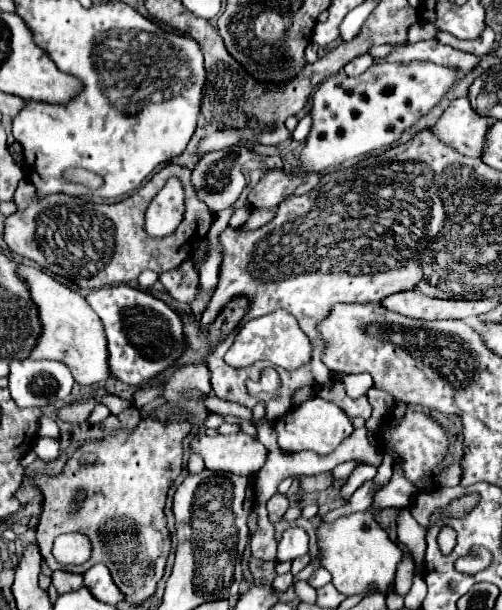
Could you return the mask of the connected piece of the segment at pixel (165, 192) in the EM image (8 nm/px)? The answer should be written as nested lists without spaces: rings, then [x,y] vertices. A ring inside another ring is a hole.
[[[168,178],[164,188],[154,196],[144,212],[144,230],[152,238],[166,238],[184,218],[184,184],[178,178]]]

